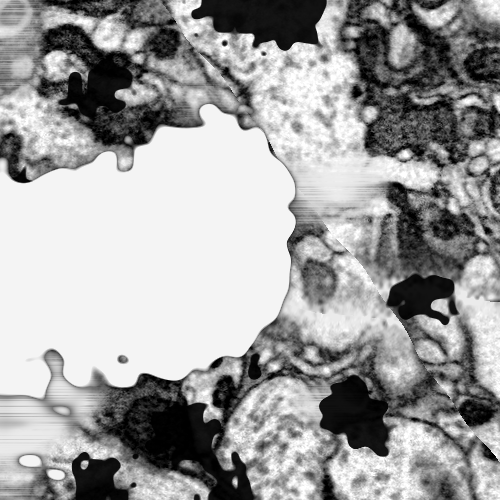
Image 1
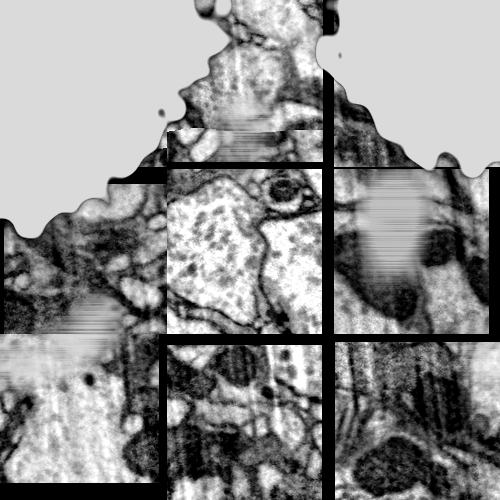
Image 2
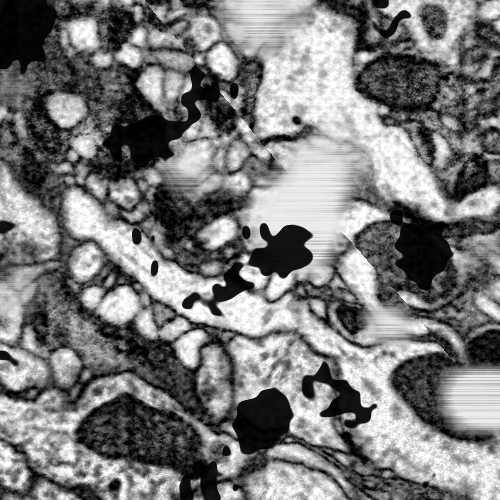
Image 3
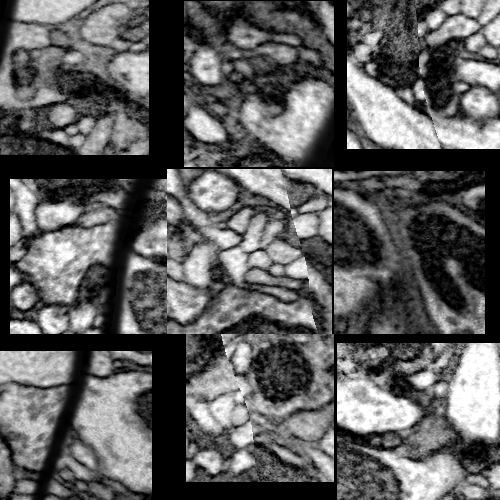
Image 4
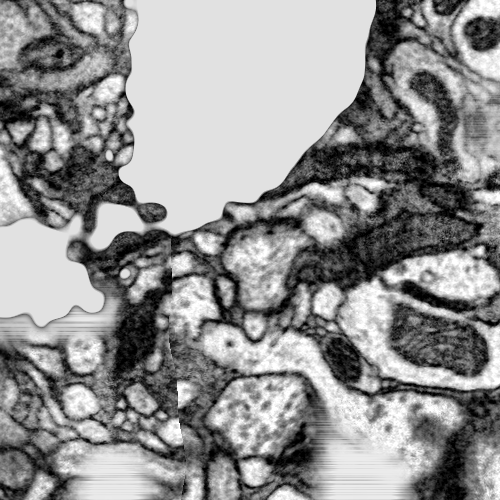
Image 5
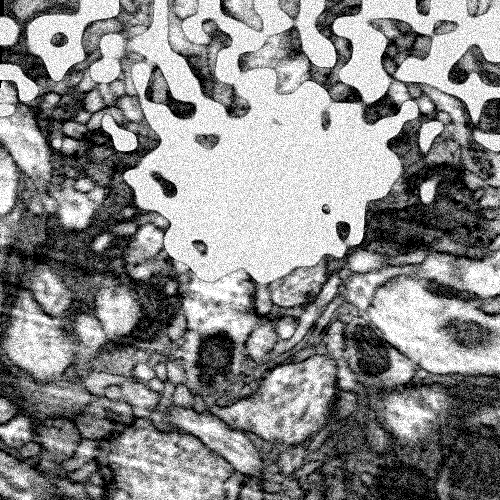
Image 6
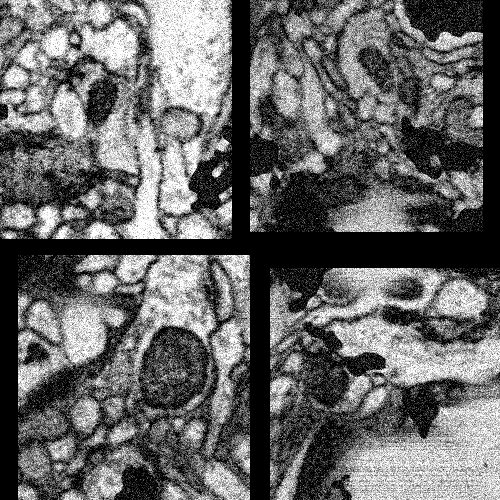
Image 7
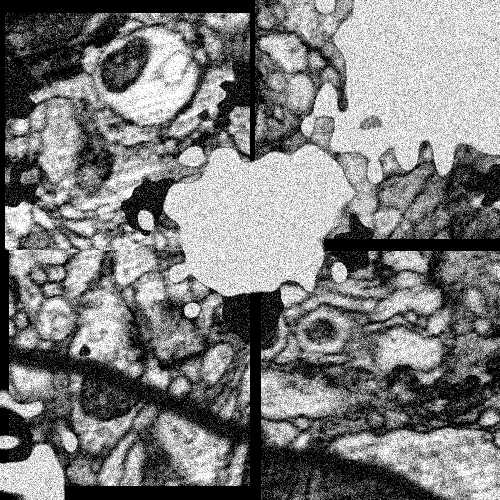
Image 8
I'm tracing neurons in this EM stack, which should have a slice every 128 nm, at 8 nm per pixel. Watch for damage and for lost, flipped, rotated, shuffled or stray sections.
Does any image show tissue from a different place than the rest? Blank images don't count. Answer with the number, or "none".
none

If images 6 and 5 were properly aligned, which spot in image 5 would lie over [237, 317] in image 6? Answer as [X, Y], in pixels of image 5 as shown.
[204, 326]

